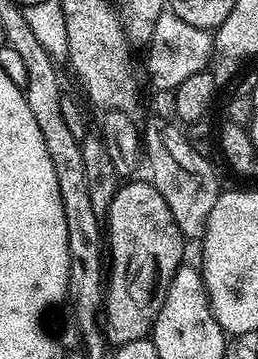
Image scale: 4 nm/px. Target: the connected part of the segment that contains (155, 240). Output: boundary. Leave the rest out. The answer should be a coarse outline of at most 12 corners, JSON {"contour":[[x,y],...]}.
{"contour":[[150,181],[105,218],[105,315],[153,317],[185,236]]}

